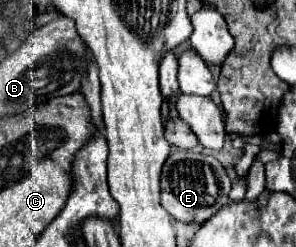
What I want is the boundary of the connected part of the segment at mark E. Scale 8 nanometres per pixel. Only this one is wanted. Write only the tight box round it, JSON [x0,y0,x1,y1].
[161,150,231,224]

